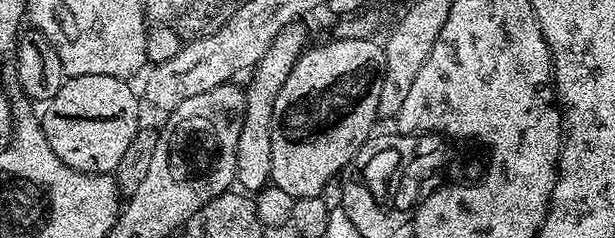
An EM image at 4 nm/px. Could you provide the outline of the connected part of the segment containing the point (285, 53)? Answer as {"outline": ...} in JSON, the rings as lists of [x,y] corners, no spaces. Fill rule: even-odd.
{"outline":[[[297,21],[286,25],[278,37],[262,53],[247,76],[248,87],[243,88],[244,93],[244,120],[242,129],[238,133],[238,157],[236,158],[236,183],[245,192],[257,193],[267,187],[272,177],[272,158],[270,157],[270,129],[272,128],[272,114],[274,113],[274,101],[282,85],[286,85],[286,77],[294,69],[294,65],[300,60],[300,56],[306,50],[308,31],[303,22]]]}

